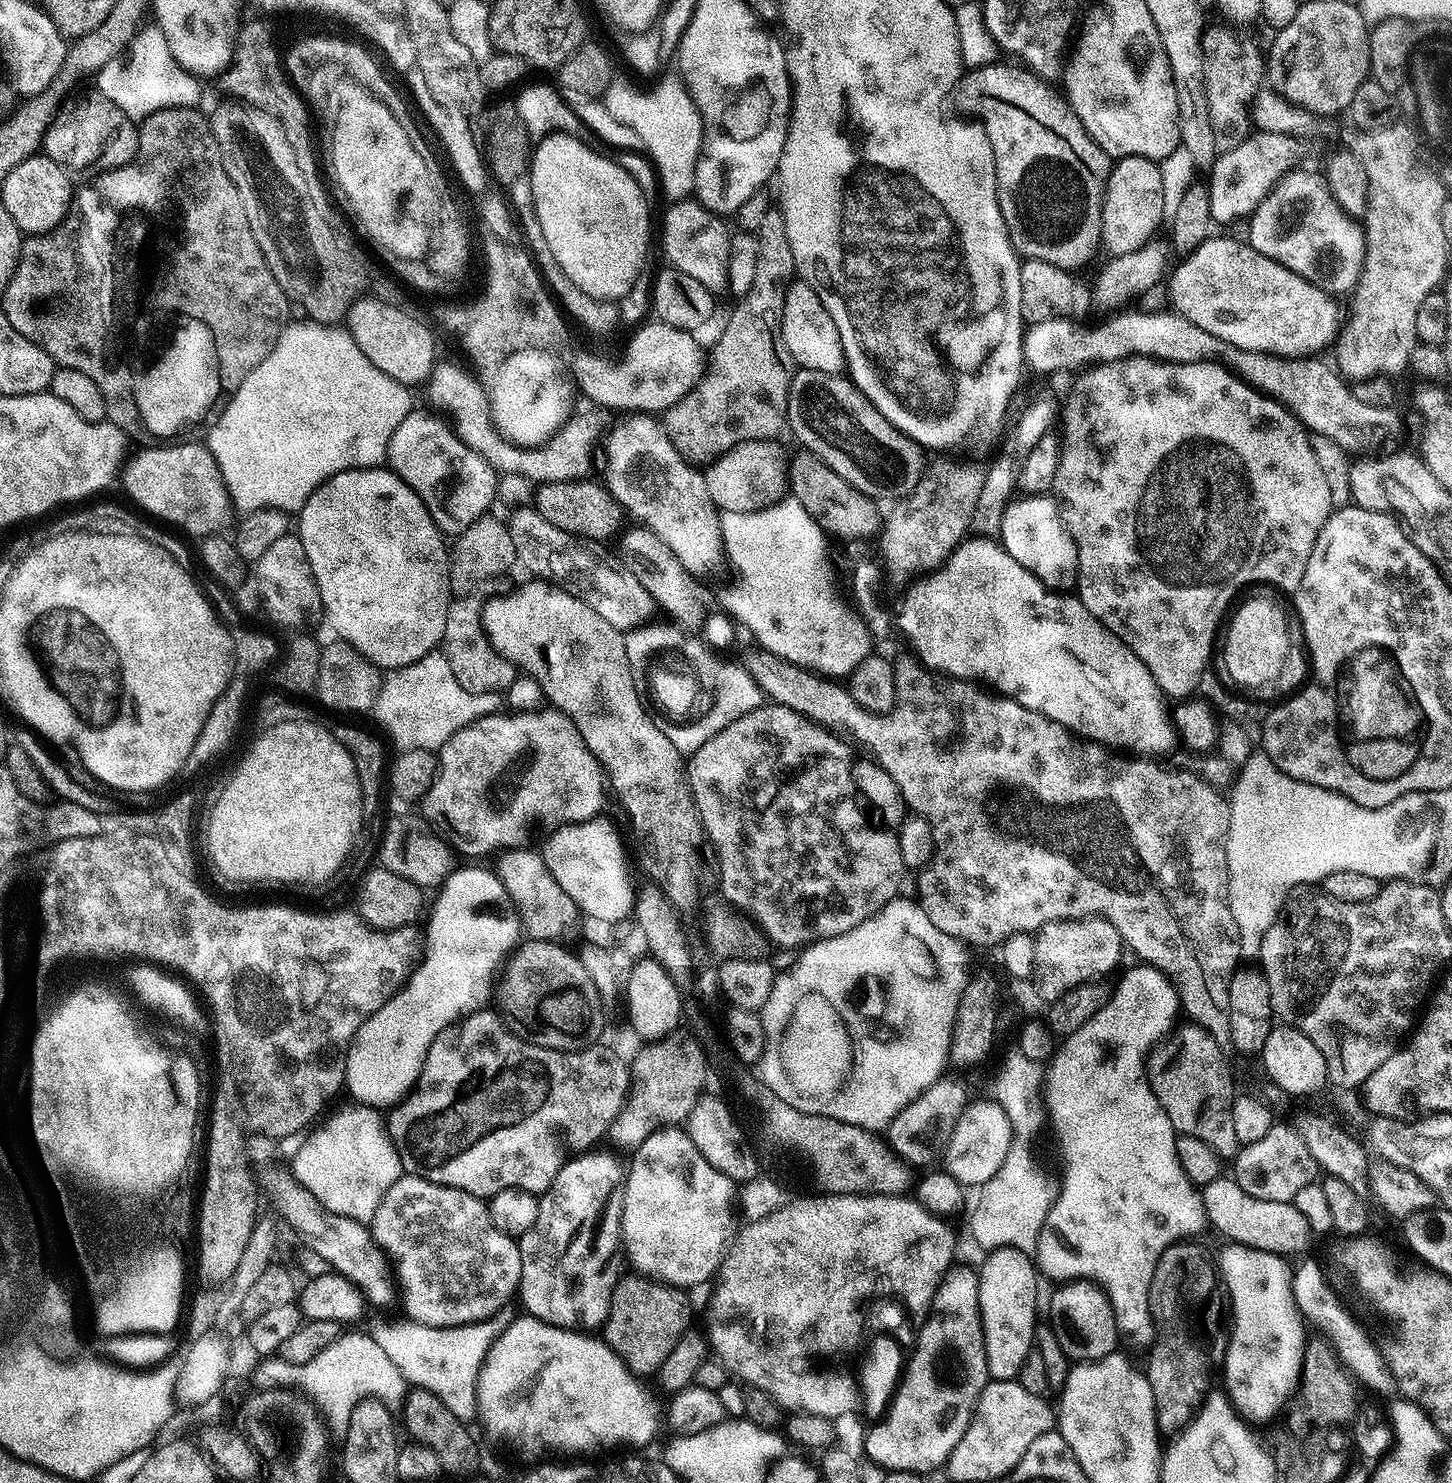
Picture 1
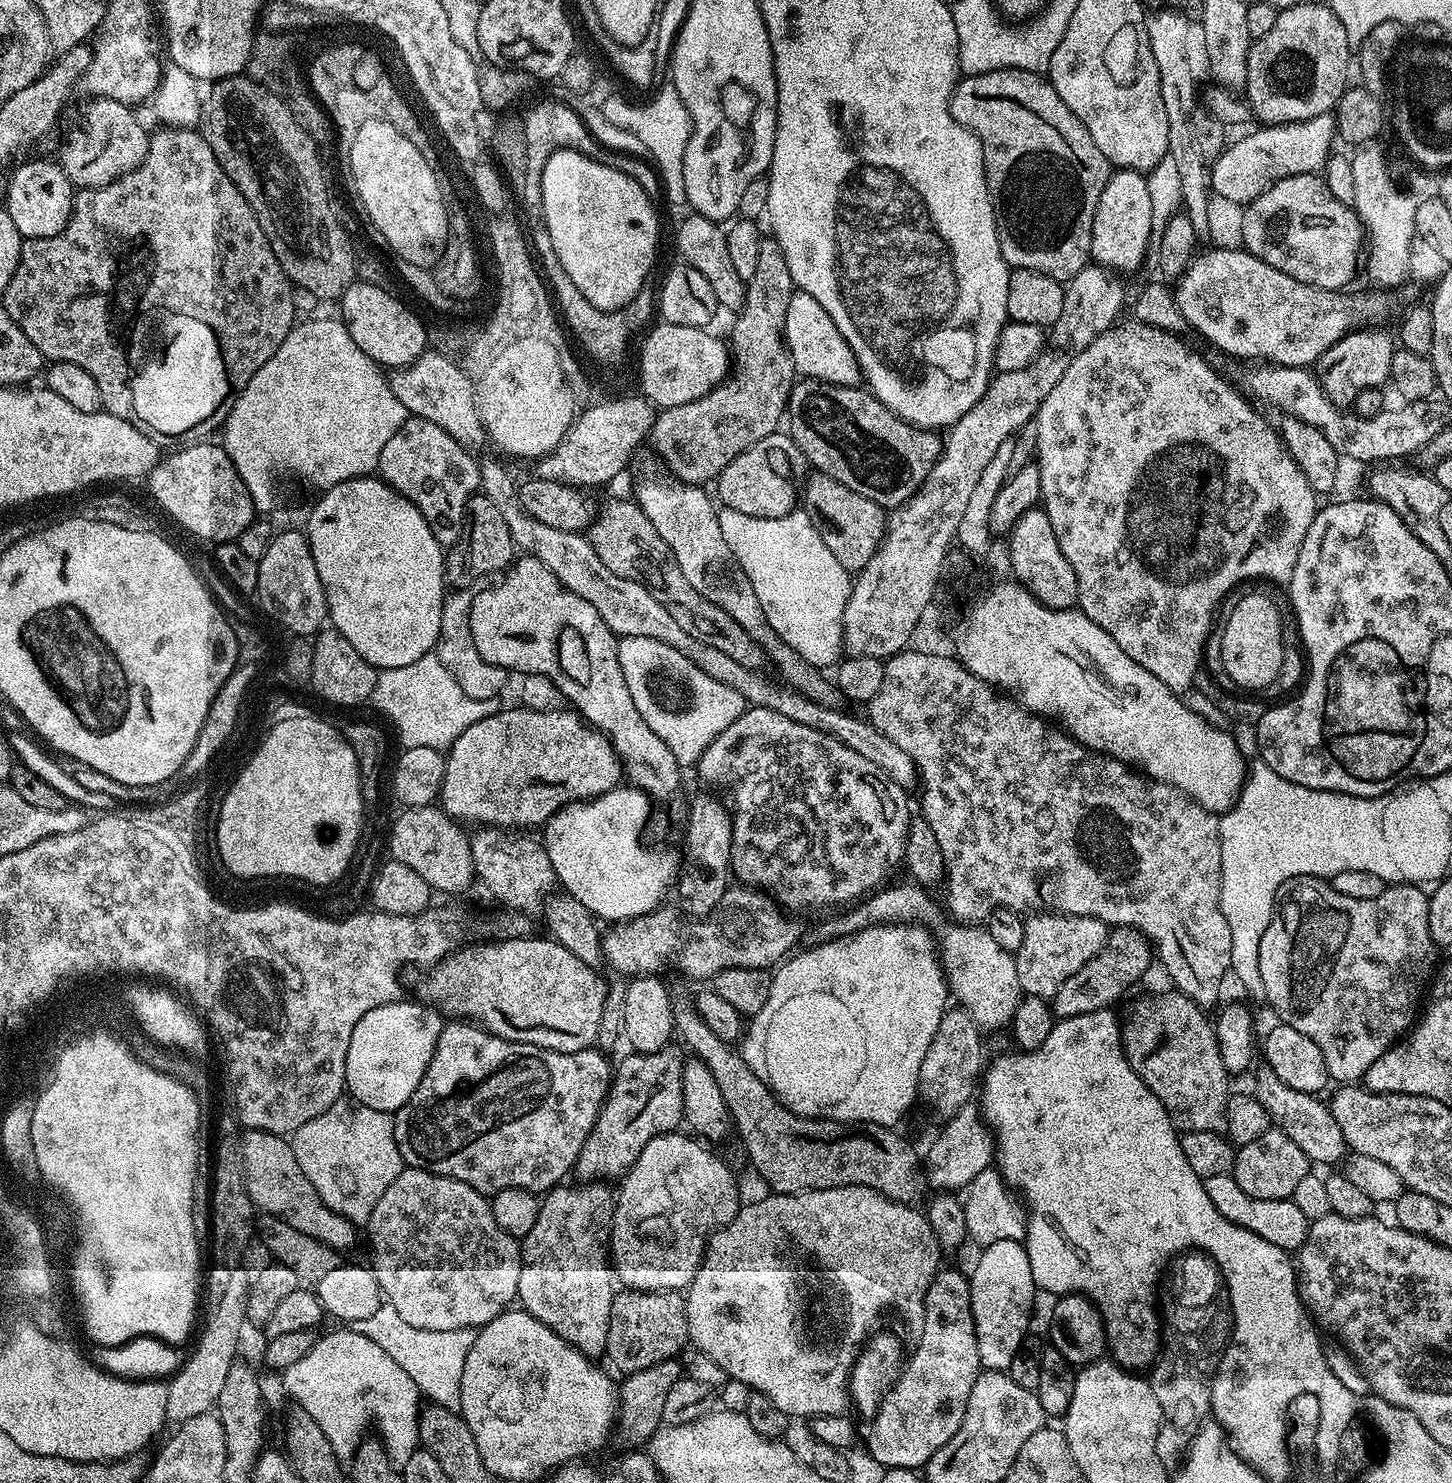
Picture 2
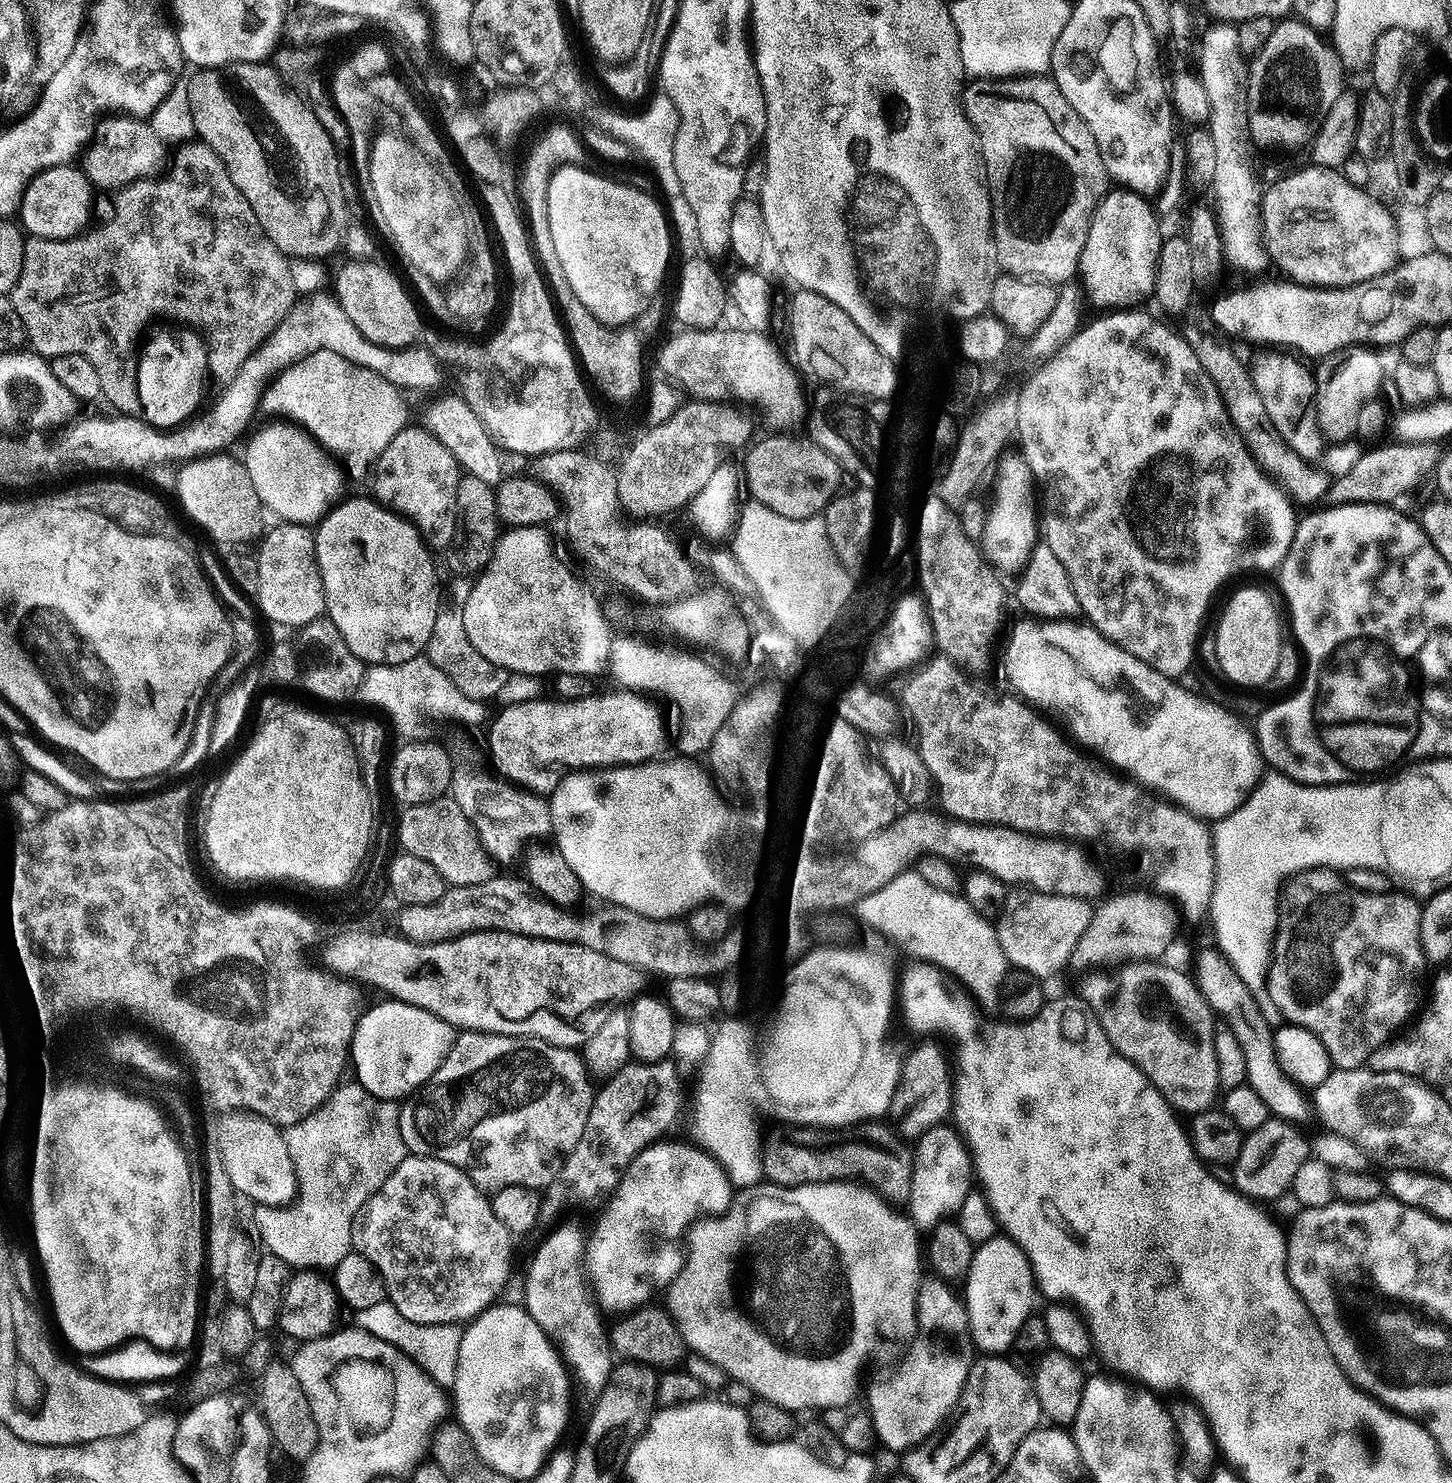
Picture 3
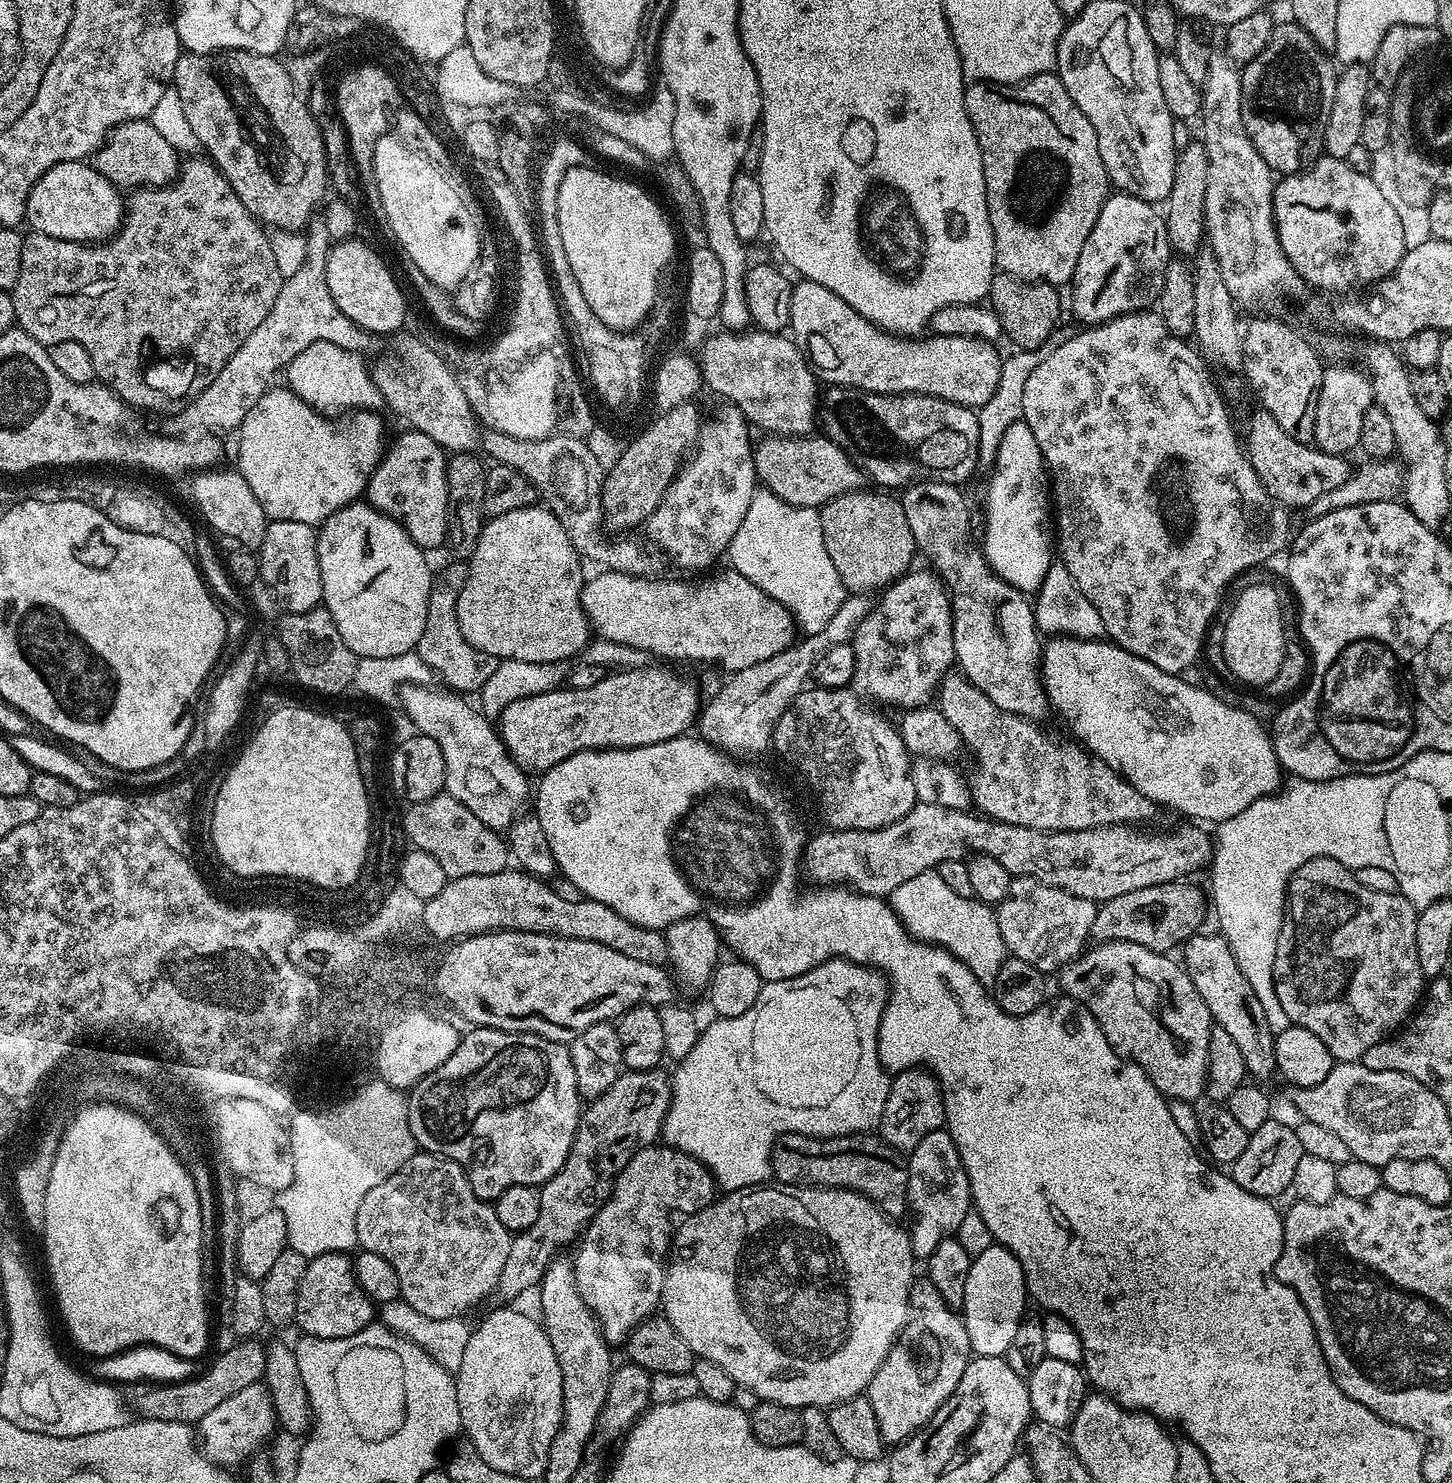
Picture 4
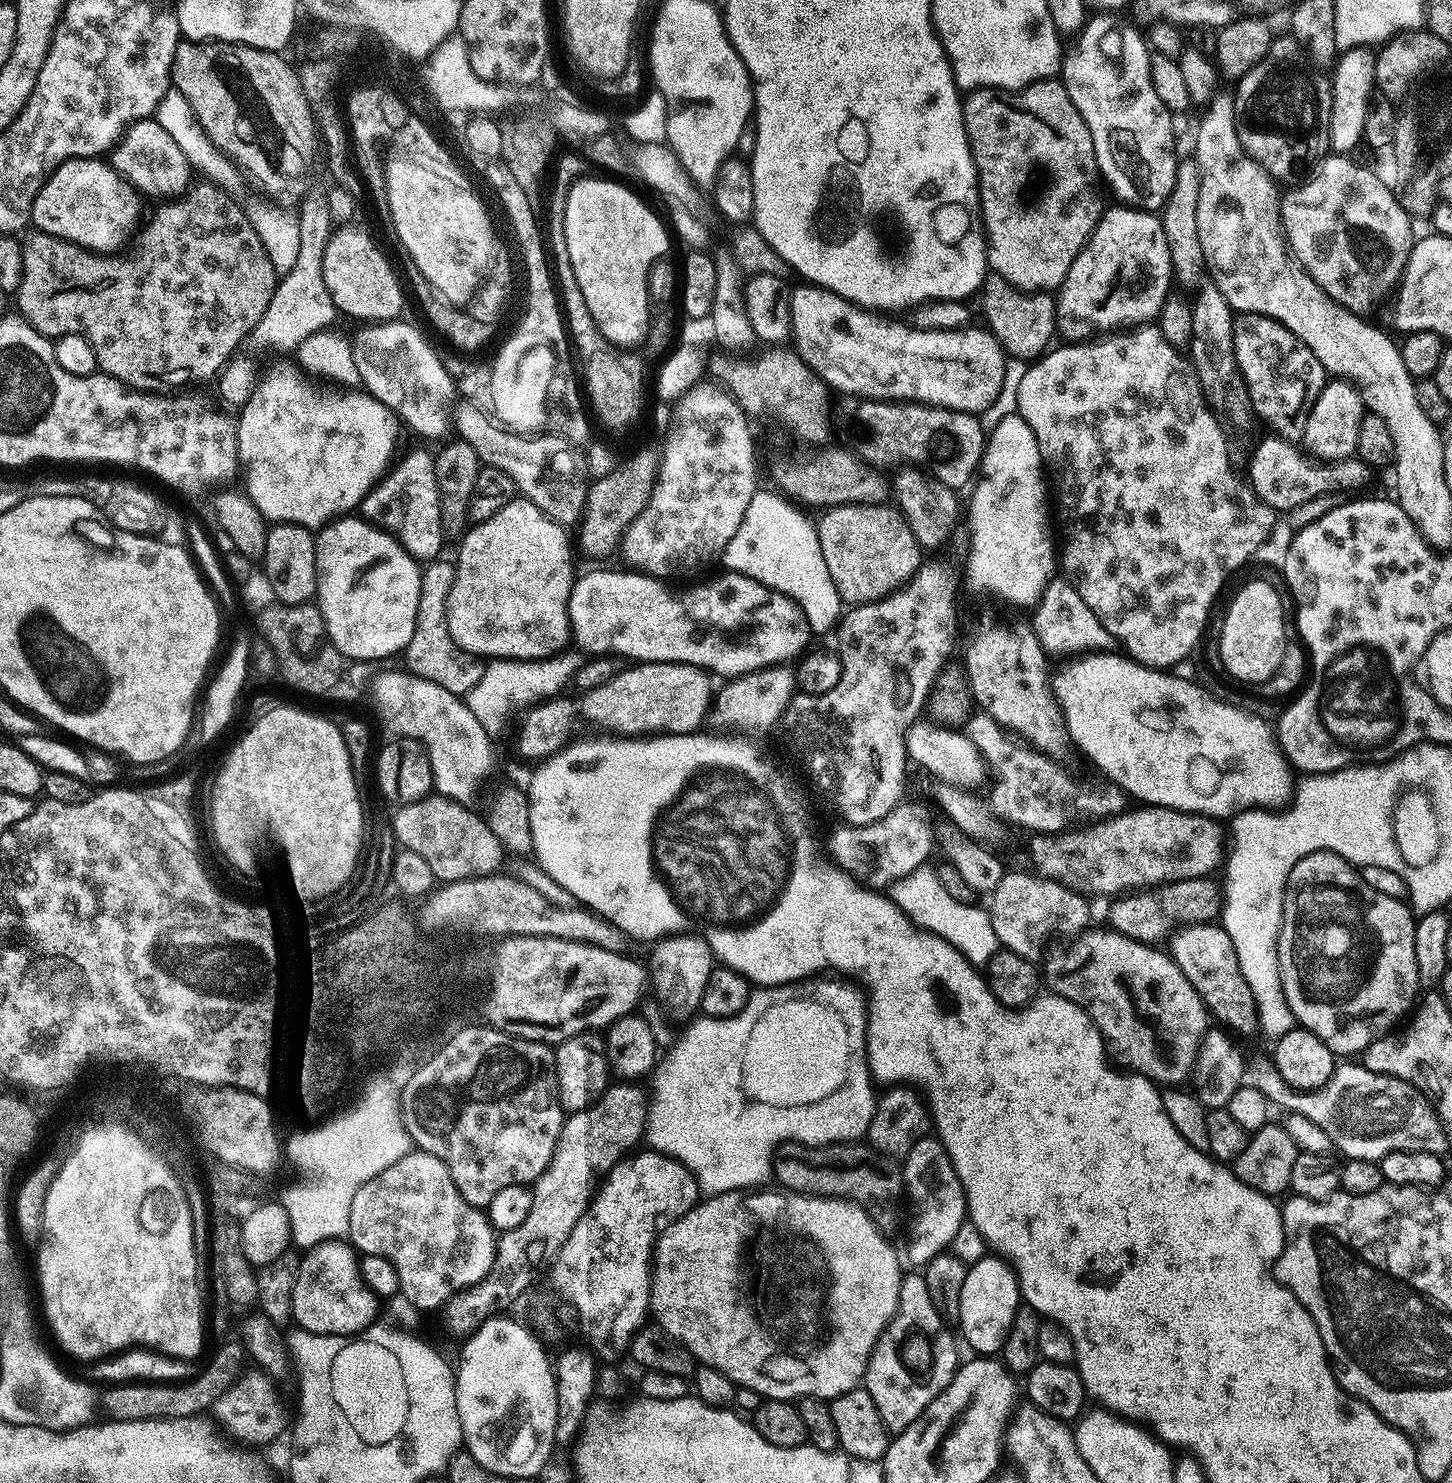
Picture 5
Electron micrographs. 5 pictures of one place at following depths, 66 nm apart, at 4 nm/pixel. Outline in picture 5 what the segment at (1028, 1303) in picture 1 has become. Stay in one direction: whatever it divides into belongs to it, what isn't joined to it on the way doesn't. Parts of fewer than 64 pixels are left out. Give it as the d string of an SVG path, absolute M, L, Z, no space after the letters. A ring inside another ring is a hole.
M985 1254L978 1262L968 1265L958 1317L959 1335L962 1340L964 1335L965 1342L976 1351L973 1353L999 1353L1010 1330L1010 1322L1014 1322L1014 1314L1020 1309L1021 1303L1020 1284L1011 1264L995 1254Z

